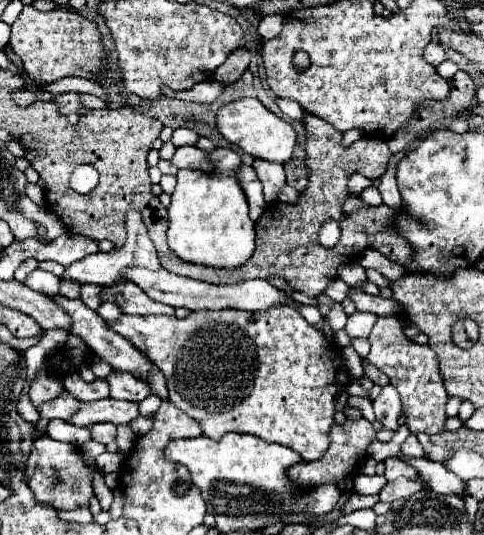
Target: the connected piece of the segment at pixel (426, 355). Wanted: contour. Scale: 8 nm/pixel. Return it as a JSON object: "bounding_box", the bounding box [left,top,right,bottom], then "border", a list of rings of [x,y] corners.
{"bounding_box":[351,317,446,435],"border":[[[378,317],[368,340],[355,338],[351,345],[361,358],[365,358],[370,351],[370,355],[364,361],[388,373],[391,384],[399,389],[402,408],[405,412],[405,423],[409,426],[410,433],[414,435],[420,431],[428,435],[442,433],[444,421],[446,421],[446,413],[444,413],[446,391],[442,385],[442,375],[438,371],[436,353],[428,345],[412,343],[404,335],[402,323],[396,317]]]}

